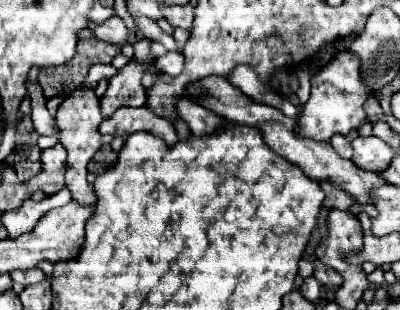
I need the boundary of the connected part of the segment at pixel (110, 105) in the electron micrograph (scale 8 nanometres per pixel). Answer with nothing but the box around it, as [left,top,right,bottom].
[101,38,155,118]

